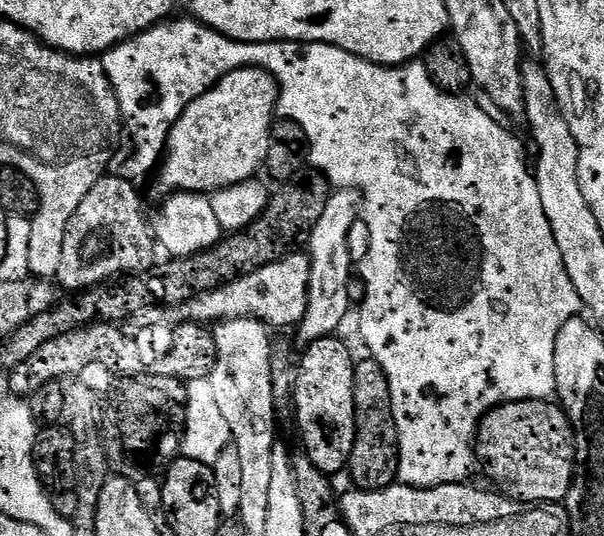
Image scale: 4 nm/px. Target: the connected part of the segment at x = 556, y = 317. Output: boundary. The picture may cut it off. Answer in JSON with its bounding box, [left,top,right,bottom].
[100,16,583,486]

